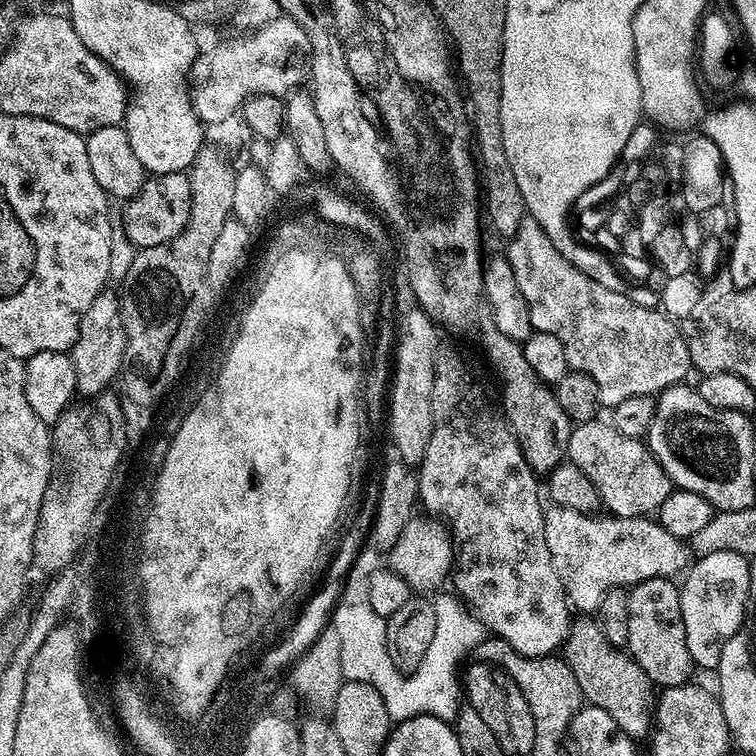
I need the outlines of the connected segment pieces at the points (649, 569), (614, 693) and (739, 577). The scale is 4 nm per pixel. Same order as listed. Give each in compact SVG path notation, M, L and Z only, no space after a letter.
M552 506L545 511L544 514L544 529L546 530L546 547L550 550L550 558L552 559L552 565L554 570L558 574L558 578L562 582L564 587L564 594L568 598L569 605L572 605L575 609L576 607L581 608L581 613L592 614L599 609L602 598L611 588L622 588L627 589L629 586L634 584L641 584L644 580L649 580L655 576L666 576L669 578L675 577L677 574L675 572L683 573L685 569L689 567L690 564L690 552L686 547L685 541L674 538L674 534L666 534L666 530L659 524L655 519L645 518L643 516L638 517L620 517L611 514L589 514L586 512L579 512L578 510L562 508L557 506Z
M573 619L569 623L568 639L562 645L563 659L574 670L574 678L578 678L580 695L591 707L606 710L627 736L640 742L653 731L658 696L652 679L623 647L610 643L595 619L580 619L584 620Z
M714 552L697 559L679 585L682 626L686 626L686 647L697 669L719 669L722 650L744 621L750 590L750 560L742 554Z

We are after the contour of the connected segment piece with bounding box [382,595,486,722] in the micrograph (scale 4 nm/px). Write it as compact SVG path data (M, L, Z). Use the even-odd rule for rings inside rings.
M455 595L439 596L434 600L437 612L434 640L426 651L426 656L422 658L420 668L412 675L406 675L403 679L404 684L396 684L389 680L383 685L386 710L393 721L408 720L412 716L433 716L452 722L460 714L462 684L458 679L458 673L472 649L478 647L480 641L485 639L486 628L469 611L463 599Z

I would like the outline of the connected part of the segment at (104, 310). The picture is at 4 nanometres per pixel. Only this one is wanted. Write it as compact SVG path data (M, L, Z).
M110 290L100 291L90 302L90 310L80 323L80 333L70 350L72 361L74 362L74 374L76 375L76 389L79 393L88 392L95 394L105 391L108 384L117 379L120 375L122 358L126 350L126 334L122 326L122 314L120 313L120 297Z

